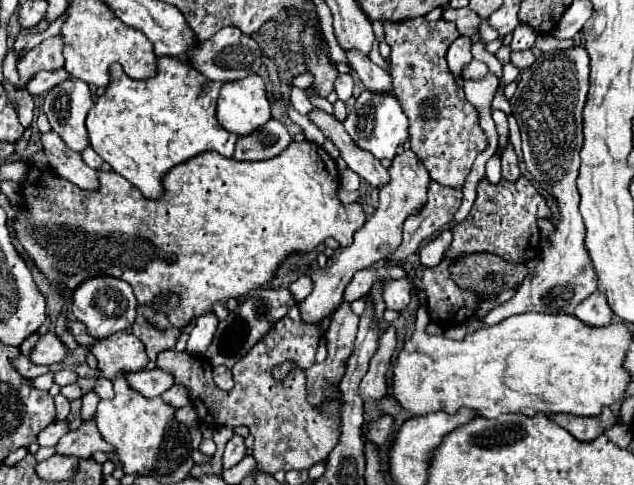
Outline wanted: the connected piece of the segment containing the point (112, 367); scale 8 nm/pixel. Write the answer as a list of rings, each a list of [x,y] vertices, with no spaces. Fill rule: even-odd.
[[[116,332],[114,336],[102,338],[92,344],[90,352],[98,360],[98,370],[104,378],[114,380],[122,372],[144,370],[148,364],[148,356],[144,344],[128,332]]]

